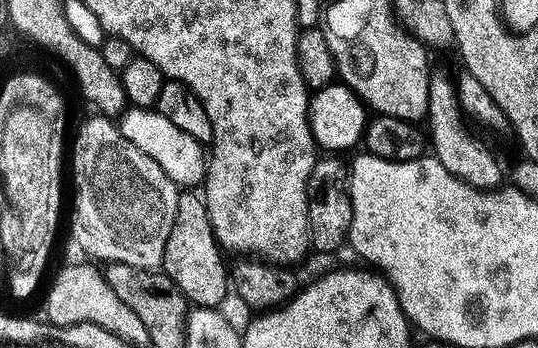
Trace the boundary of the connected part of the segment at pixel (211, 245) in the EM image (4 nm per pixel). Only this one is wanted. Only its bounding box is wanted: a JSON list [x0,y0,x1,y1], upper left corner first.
[163,192,233,311]

